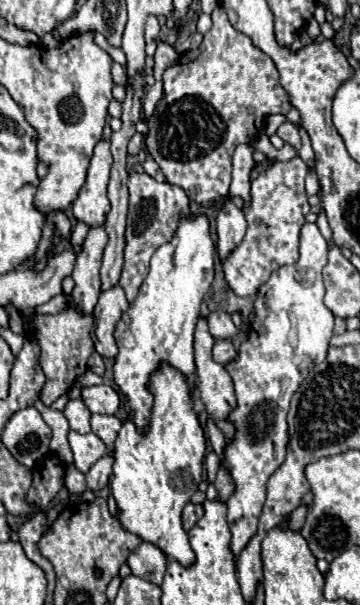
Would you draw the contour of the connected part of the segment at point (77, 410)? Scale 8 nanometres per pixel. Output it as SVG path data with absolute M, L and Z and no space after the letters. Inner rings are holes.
M78 399L68 401L66 409L64 409L64 415L70 423L70 429L74 429L78 433L90 433L92 431L90 429L90 415L92 413L88 411L88 407L82 401L78 401Z

